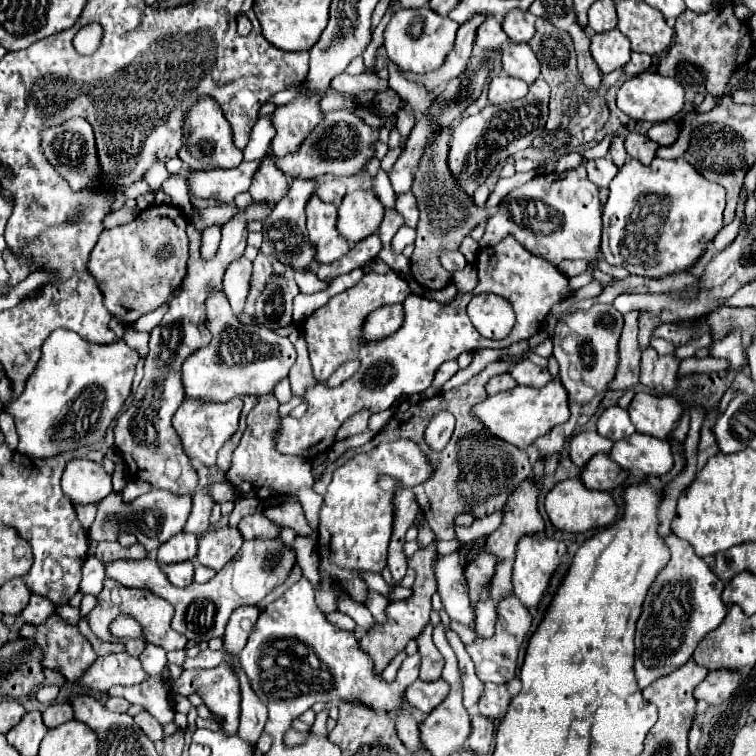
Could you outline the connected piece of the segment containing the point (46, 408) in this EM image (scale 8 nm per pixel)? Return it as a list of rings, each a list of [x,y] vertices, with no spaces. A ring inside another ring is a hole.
[[[56,329],[42,345],[40,361],[34,373],[26,381],[24,393],[6,407],[10,415],[14,415],[16,431],[20,437],[18,451],[28,457],[54,457],[78,447],[88,447],[100,441],[116,415],[120,413],[124,401],[130,395],[132,379],[136,373],[138,353],[130,349],[124,341],[116,341],[110,345],[94,345],[84,341],[80,335],[68,329]]]

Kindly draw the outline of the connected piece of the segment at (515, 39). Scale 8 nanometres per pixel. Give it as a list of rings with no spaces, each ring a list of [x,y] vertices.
[[[514,9],[504,17],[502,29],[512,43],[528,43],[534,37],[534,21],[536,17],[530,11]]]

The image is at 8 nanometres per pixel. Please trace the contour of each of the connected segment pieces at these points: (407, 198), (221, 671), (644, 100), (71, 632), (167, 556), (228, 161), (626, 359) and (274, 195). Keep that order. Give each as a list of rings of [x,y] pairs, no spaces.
[[[410,191],[404,195],[396,195],[396,209],[404,215],[406,225],[410,227],[418,225],[418,201]]]
[[[220,663],[214,669],[184,669],[178,679],[170,683],[170,689],[180,695],[188,693],[198,693],[206,707],[214,713],[216,721],[220,723],[220,729],[226,731],[228,735],[234,735],[238,731],[238,717],[240,717],[240,689],[238,689],[238,679],[232,671],[230,665]]]
[[[640,73],[618,89],[618,107],[632,119],[650,123],[668,121],[684,107],[684,89],[670,77]]]
[[[50,615],[42,625],[36,625],[34,641],[42,647],[42,665],[60,671],[70,683],[96,661],[96,653],[88,639],[70,623],[58,627],[58,615]]]
[[[178,533],[162,547],[158,547],[158,565],[170,565],[180,561],[190,561],[198,553],[198,537],[192,533]]]
[[[202,97],[196,107],[190,111],[188,119],[186,119],[186,143],[182,147],[182,151],[178,153],[178,157],[196,171],[208,171],[208,169],[216,169],[216,167],[236,167],[238,163],[242,163],[242,151],[232,143],[232,129],[230,123],[226,121],[222,109],[218,103],[214,103],[212,97]]]
[[[632,311],[624,315],[624,329],[618,341],[618,373],[614,375],[614,381],[610,381],[612,391],[626,391],[638,385],[640,347],[636,335],[638,335],[638,313]]]
[[[264,155],[258,167],[258,173],[252,177],[250,185],[250,195],[256,201],[266,201],[266,203],[278,203],[288,191],[288,179],[284,177],[282,171],[274,165],[274,161]]]

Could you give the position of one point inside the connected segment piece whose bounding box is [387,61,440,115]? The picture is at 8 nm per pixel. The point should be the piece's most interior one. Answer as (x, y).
(419, 99)

